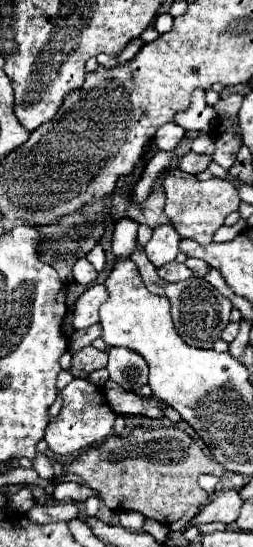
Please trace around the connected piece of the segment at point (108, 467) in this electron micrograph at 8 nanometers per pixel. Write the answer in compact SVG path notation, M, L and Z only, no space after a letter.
M135 427L131 431L131 435L127 435L127 437L111 435L105 443L81 453L69 467L65 467L65 473L81 475L91 489L99 491L99 497L111 511L139 511L147 519L155 519L159 523L169 525L173 521L179 521L187 513L187 509L201 507L207 503L207 493L197 485L197 477L203 473L221 477L225 473L225 469L223 469L223 465L219 465L213 459L209 459L207 455L203 455L201 447L181 429Z

